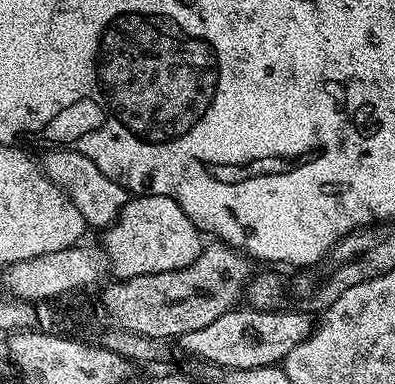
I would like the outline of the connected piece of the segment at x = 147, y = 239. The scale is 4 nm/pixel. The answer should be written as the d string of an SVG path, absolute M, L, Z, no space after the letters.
M150 194L128 199L119 217L106 229L105 236L110 271L116 272L114 275L120 280L181 270L193 263L205 247L199 227L173 198Z

